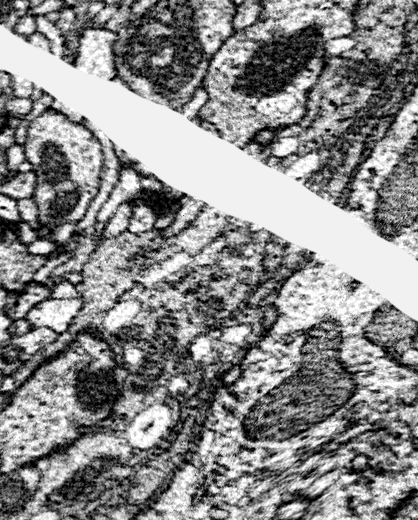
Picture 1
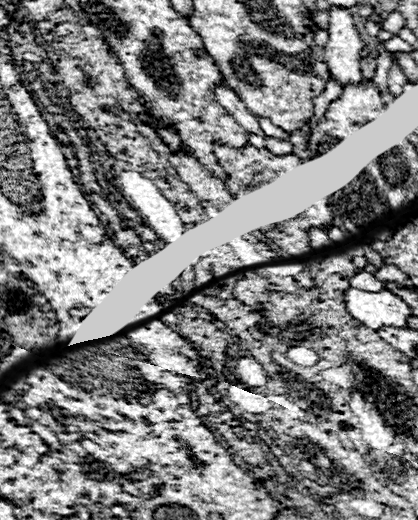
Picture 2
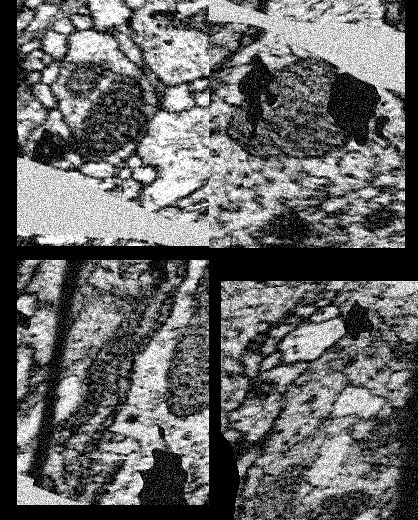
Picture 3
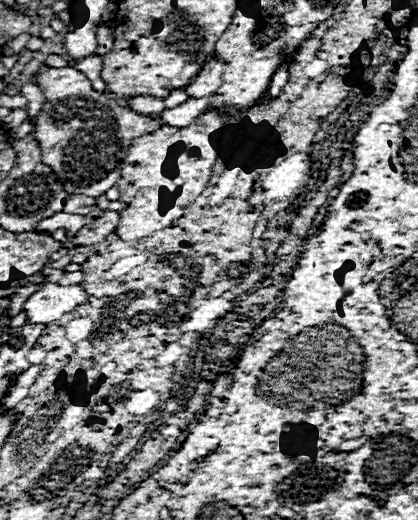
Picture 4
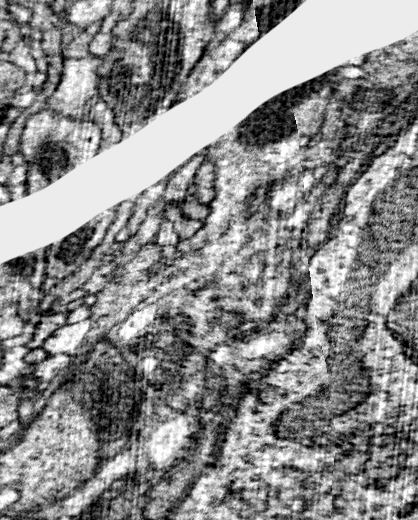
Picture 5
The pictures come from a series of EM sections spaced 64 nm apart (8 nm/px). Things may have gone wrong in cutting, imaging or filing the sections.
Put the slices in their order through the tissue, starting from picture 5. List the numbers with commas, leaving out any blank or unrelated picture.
5, 1, 2, 3, 4

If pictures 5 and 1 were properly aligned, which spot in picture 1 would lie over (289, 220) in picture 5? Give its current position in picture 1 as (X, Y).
(293, 171)

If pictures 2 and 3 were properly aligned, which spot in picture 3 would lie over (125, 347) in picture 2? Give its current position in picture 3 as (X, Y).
(296, 78)

